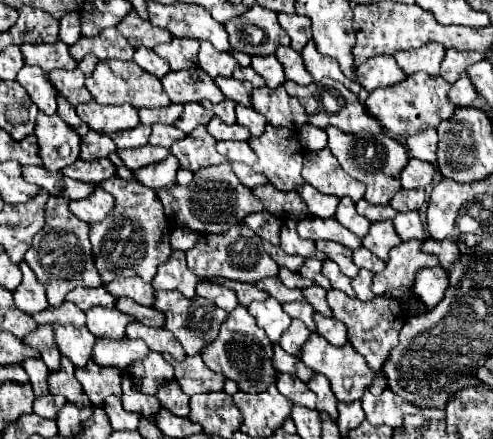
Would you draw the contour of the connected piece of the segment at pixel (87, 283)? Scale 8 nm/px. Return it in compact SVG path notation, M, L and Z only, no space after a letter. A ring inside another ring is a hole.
M49 197L45 205L45 227L33 237L29 251L25 253L27 265L33 269L37 279L47 289L47 301L53 307L59 307L65 301L65 295L75 287L101 287L101 277L95 269L91 243L87 237L89 225L77 219L69 207L69 199L65 197Z

